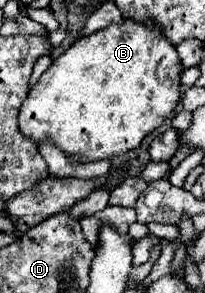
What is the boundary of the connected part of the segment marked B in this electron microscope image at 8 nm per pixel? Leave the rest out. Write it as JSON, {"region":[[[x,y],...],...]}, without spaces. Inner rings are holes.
{"region":[[[122,20],[78,38],[40,76],[20,108],[20,130],[36,142],[52,140],[66,156],[94,162],[138,148],[180,100],[182,64],[176,48],[154,28]]]}

